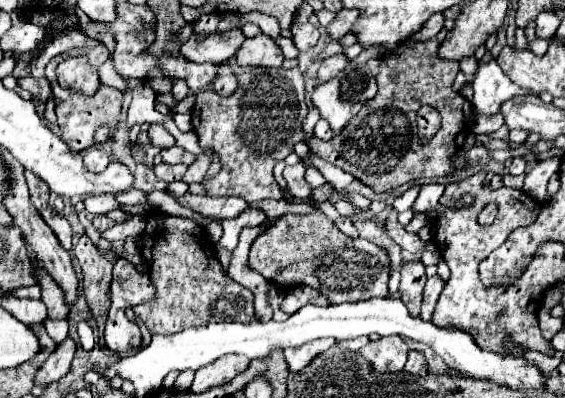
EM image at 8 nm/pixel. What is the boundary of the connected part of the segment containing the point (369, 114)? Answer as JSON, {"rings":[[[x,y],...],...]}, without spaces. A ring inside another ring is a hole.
{"rings":[[[436,37],[428,41],[408,39],[392,55],[382,57],[380,71],[376,75],[376,97],[350,119],[340,135],[334,135],[330,141],[312,137],[312,151],[328,163],[354,175],[374,193],[388,193],[400,185],[432,177],[450,177],[454,173],[452,157],[470,135],[474,109],[468,99],[452,89],[460,69],[458,63],[438,59],[438,47],[440,43]],[[422,105],[436,107],[442,117],[440,129],[428,143],[422,143],[418,137],[416,111]]]}

